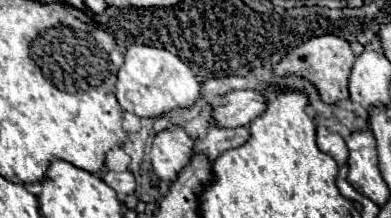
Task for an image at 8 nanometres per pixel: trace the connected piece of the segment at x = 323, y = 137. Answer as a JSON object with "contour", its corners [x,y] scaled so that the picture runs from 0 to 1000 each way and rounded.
{"contour":[[[811,573],[811,674],[847,711],[862,757],[882,757],[887,748],[887,720],[893,720],[893,693],[887,693],[887,665],[877,647],[877,628],[867,610],[847,610],[836,601],[836,583],[826,573]]]}

